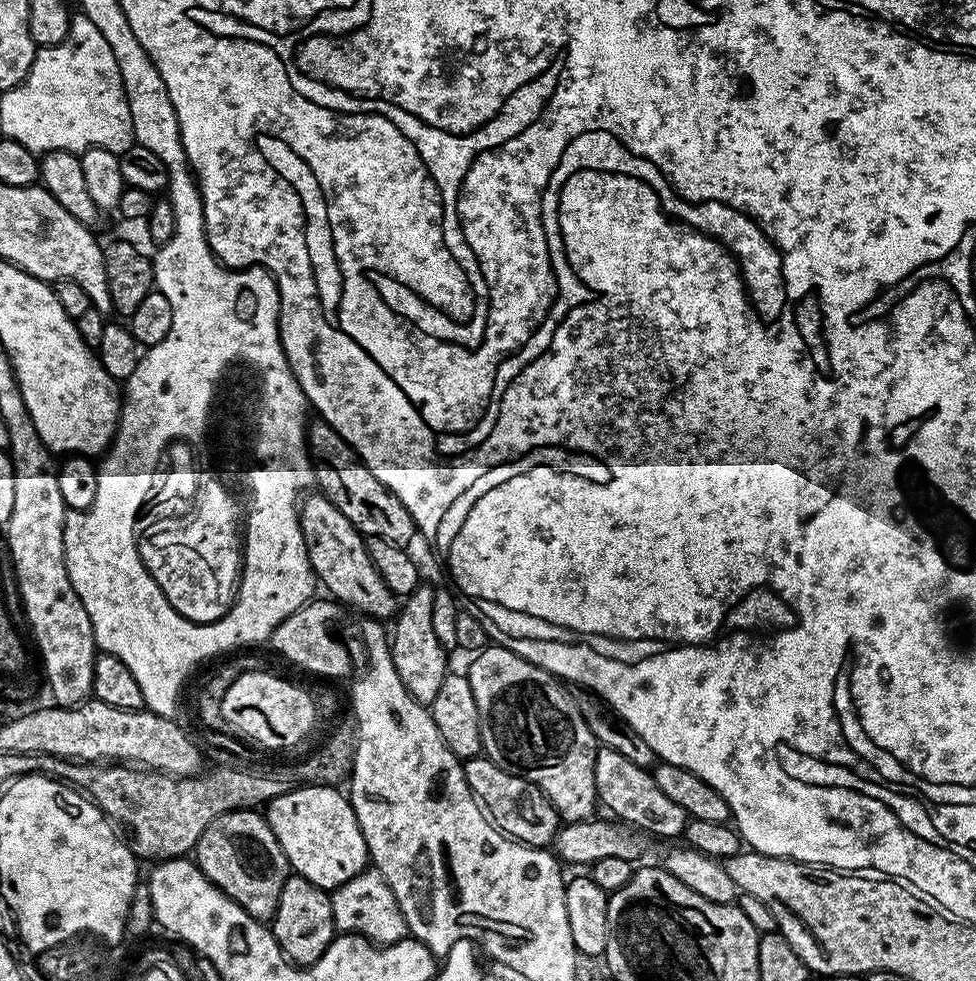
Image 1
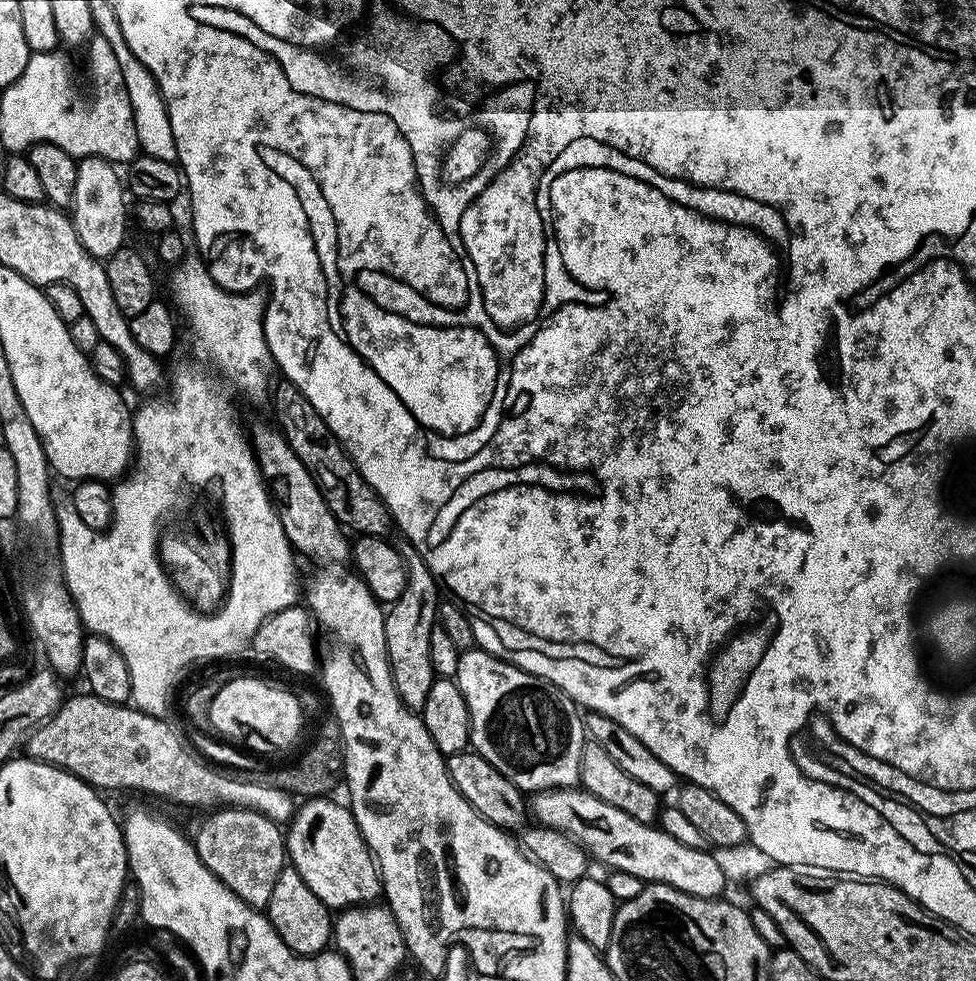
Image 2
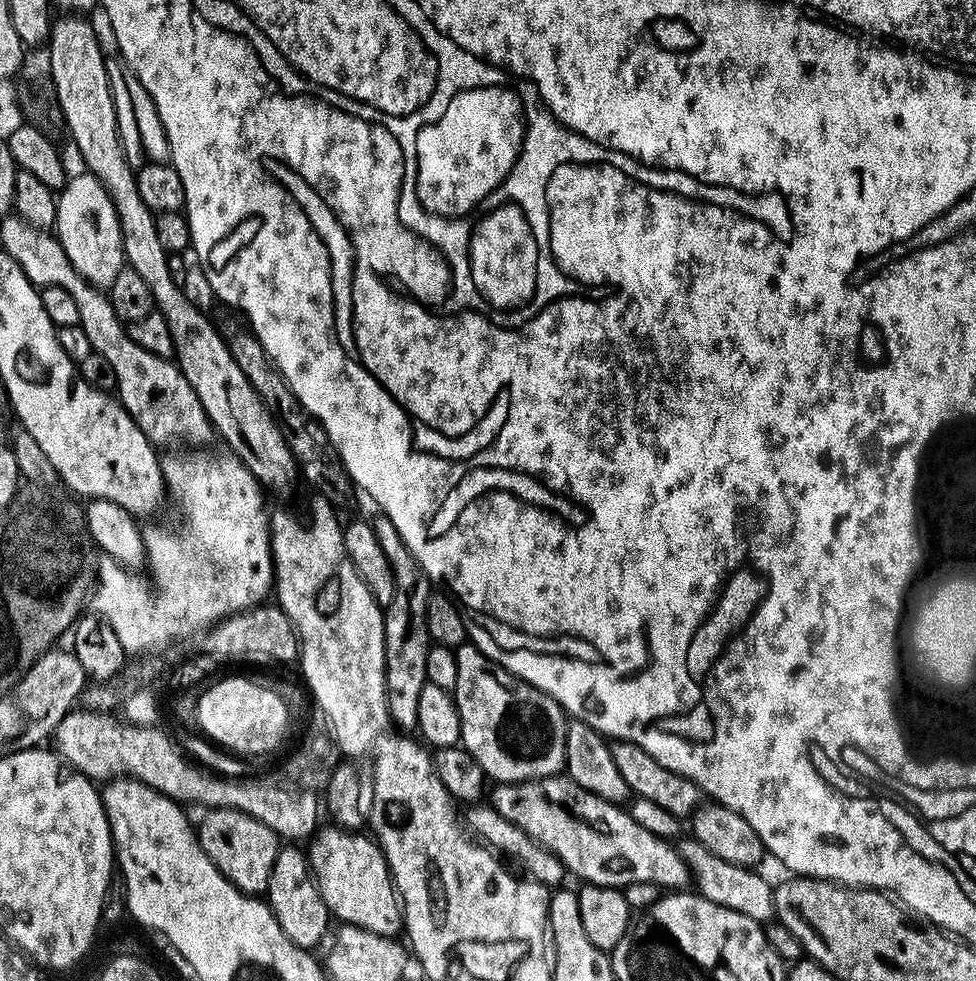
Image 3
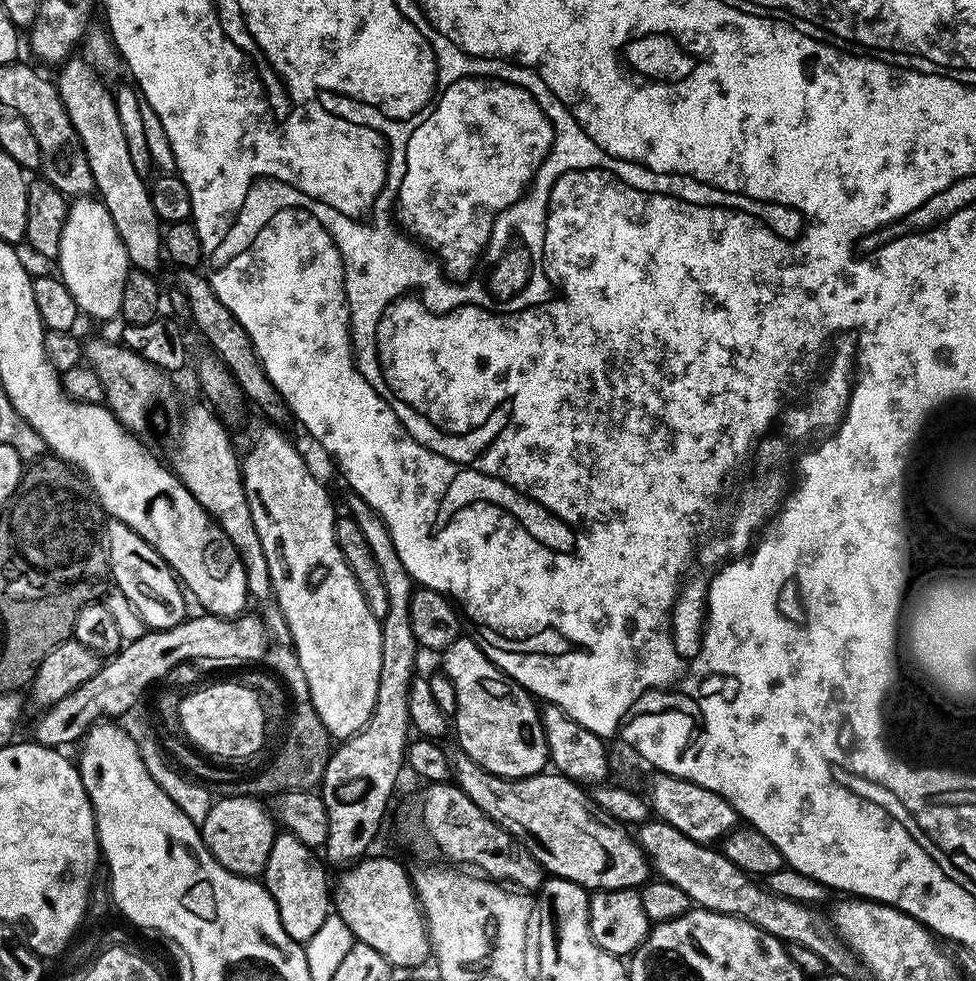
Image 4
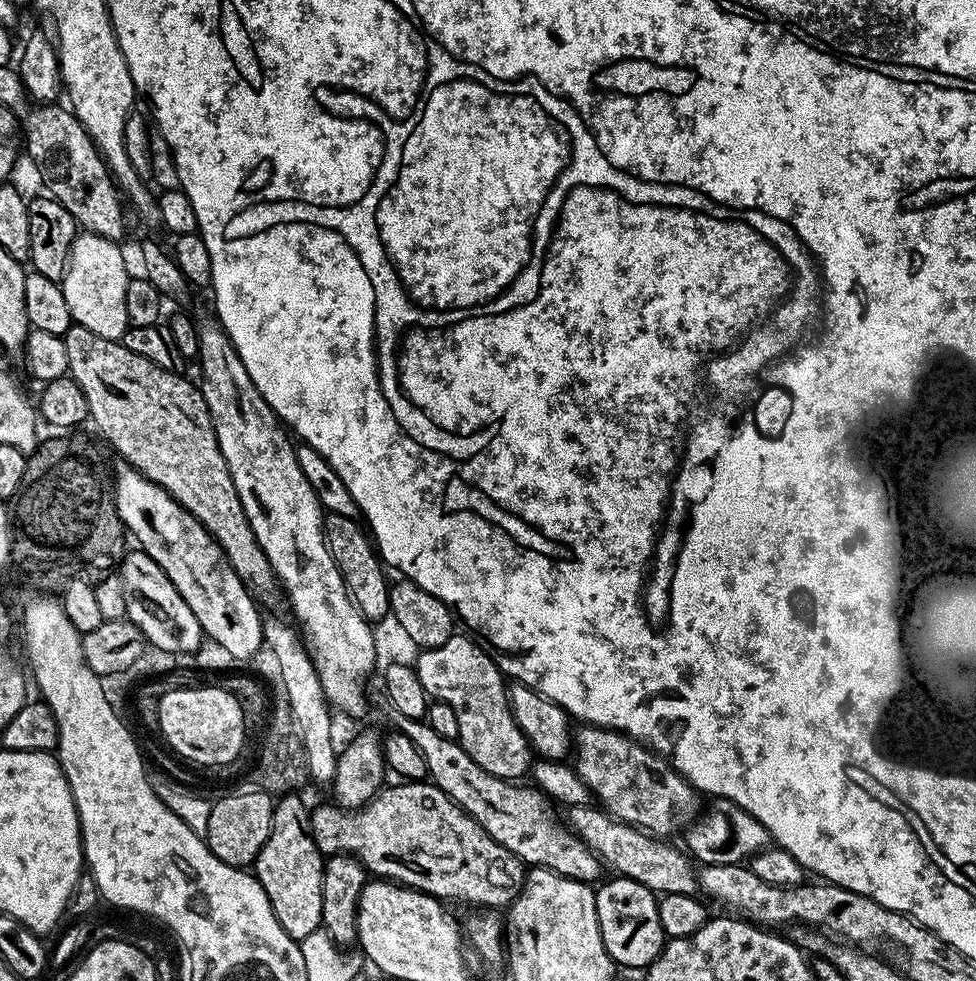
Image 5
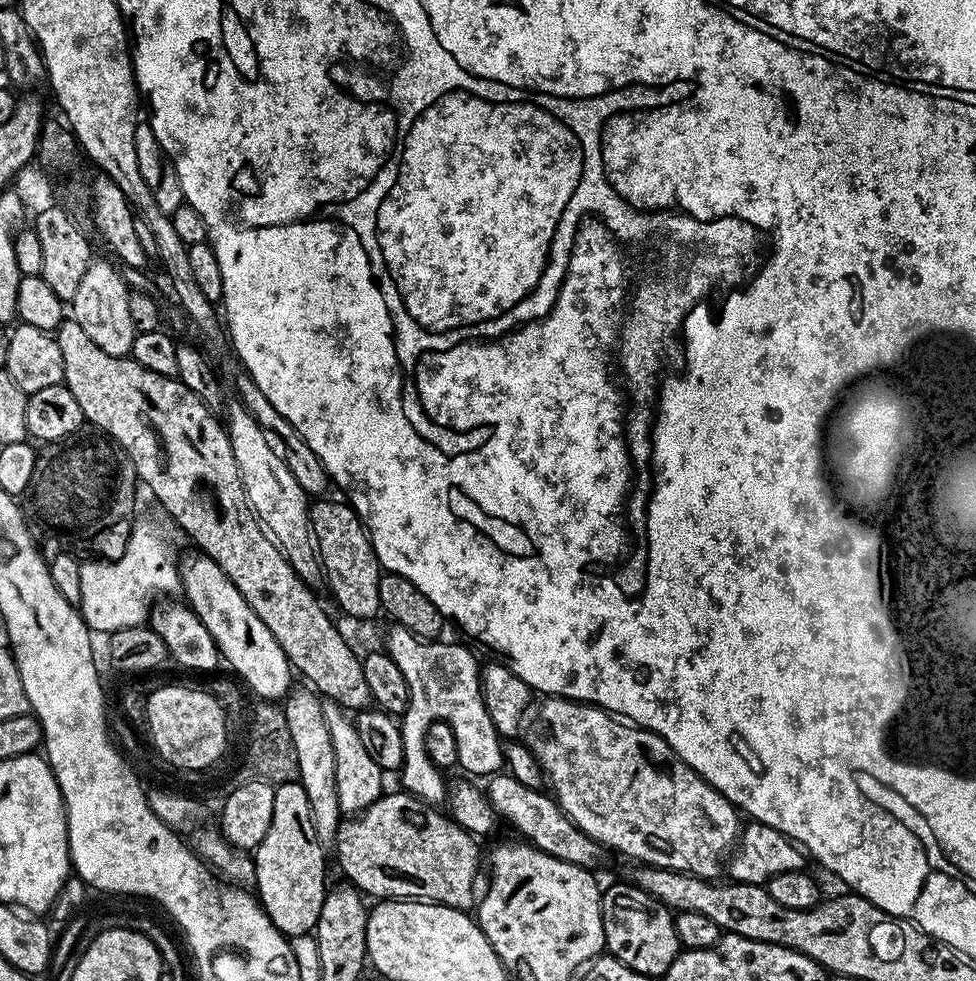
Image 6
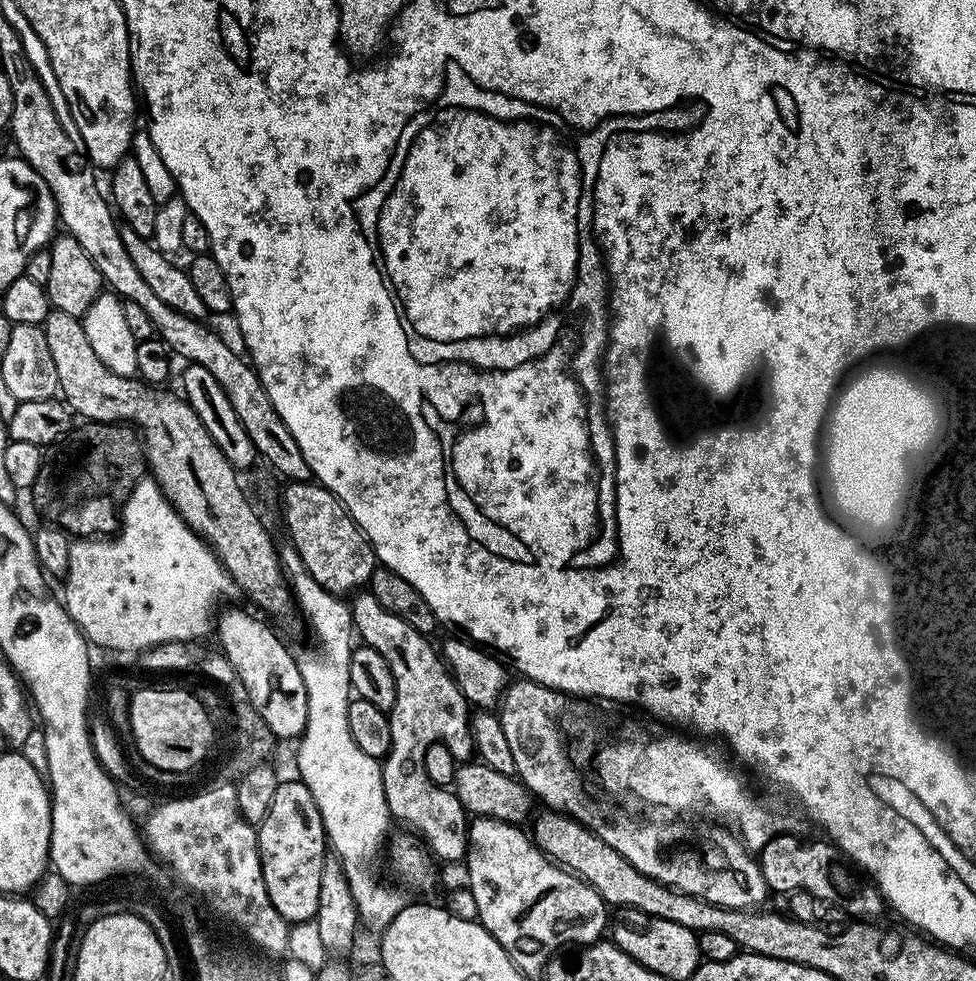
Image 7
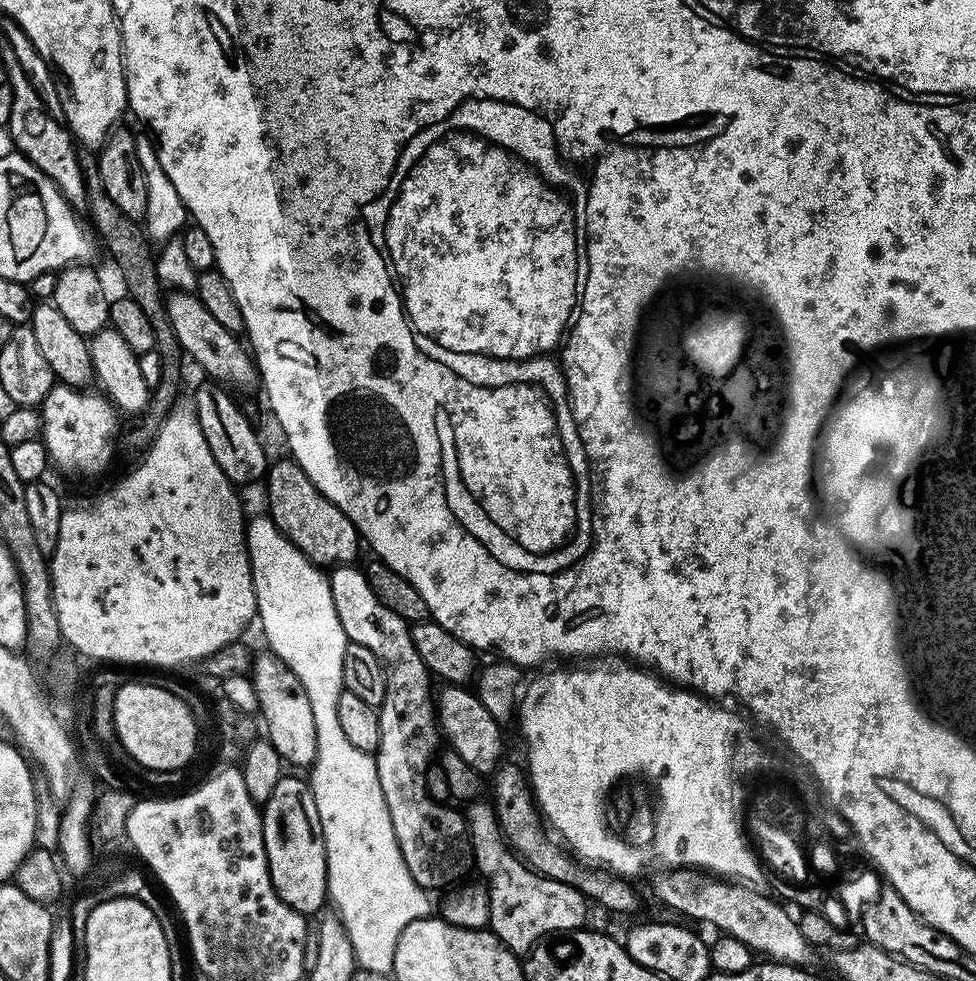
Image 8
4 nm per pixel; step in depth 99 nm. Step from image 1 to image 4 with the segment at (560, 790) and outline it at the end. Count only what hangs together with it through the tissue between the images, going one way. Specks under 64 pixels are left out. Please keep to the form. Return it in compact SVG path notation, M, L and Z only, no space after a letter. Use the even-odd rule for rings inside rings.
M471 638L452 643L442 653L442 660L443 675L454 682L454 694L458 694L454 736L456 732L460 739L459 751L465 752L480 768L507 780L539 776L545 771L549 763L548 743L540 721L540 708L530 693L490 662Z

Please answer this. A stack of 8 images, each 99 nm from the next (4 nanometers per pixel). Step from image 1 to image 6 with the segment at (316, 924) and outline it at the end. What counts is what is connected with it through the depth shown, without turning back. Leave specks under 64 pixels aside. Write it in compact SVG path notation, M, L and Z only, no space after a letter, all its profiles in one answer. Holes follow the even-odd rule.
M299 782L278 784L275 789L274 818L270 818L270 830L266 830L266 838L262 838L254 850L255 895L260 907L281 934L289 938L309 935L322 914L326 891L324 875L328 872L324 865L326 849L318 842L318 834L314 834L306 790L302 790Z

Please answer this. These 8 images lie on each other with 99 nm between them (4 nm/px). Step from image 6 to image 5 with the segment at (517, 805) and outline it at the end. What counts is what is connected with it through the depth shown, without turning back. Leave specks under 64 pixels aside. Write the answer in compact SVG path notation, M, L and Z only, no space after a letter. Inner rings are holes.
M583 804L577 808L567 809L566 815L567 827L598 857L605 869L613 868L616 876L625 876L634 882L642 882L642 886L657 894L697 895L698 872L695 867L692 869L693 861L687 851L679 852L674 845L668 844L672 842L667 839L653 838L644 829L615 820L613 816L596 806Z

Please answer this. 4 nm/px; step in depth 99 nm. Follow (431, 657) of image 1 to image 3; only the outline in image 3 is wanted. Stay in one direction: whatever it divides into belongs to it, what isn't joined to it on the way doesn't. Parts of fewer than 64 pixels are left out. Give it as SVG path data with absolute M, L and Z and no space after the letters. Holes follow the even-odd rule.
M383 514L377 517L377 520L374 520L376 537L386 554L392 571L392 581L396 584L392 601L383 609L384 689L388 691L388 712L392 716L393 725L400 730L412 730L418 722L418 697L422 695L422 686L428 684L426 654L430 641L425 616L428 597L433 595L434 588L430 577L410 554L406 542L402 542L394 522L390 522L390 518Z

